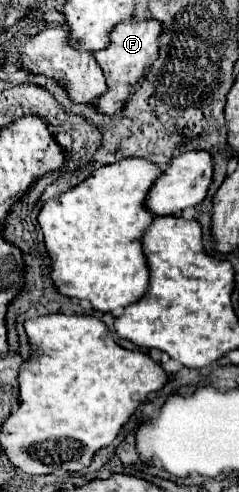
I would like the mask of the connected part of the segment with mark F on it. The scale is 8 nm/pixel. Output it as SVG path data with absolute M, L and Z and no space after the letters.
M158 21L120 23L120 25L116 25L116 29L112 29L112 45L108 45L108 49L100 49L100 51L92 53L96 57L96 63L104 71L106 85L108 85L106 93L100 95L94 103L94 109L98 113L114 115L122 109L120 103L124 103L128 99L130 89L144 77L144 73L148 71L148 65L152 65L152 61L158 55L158 35L160 35Z

